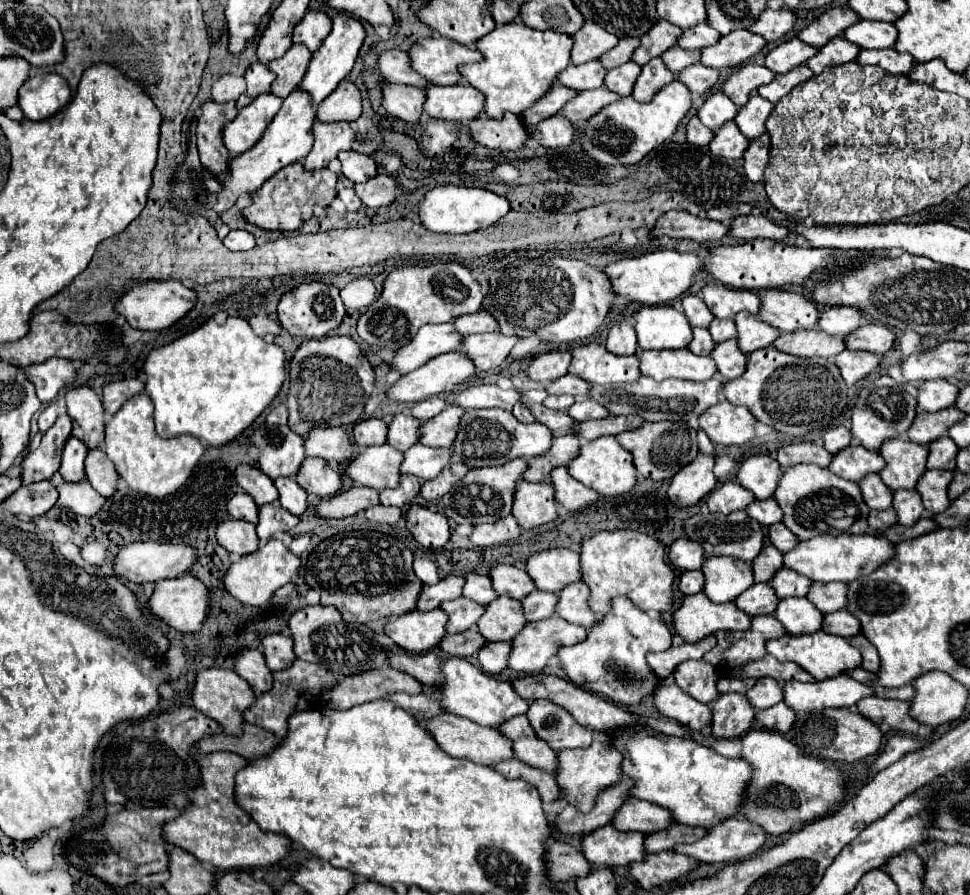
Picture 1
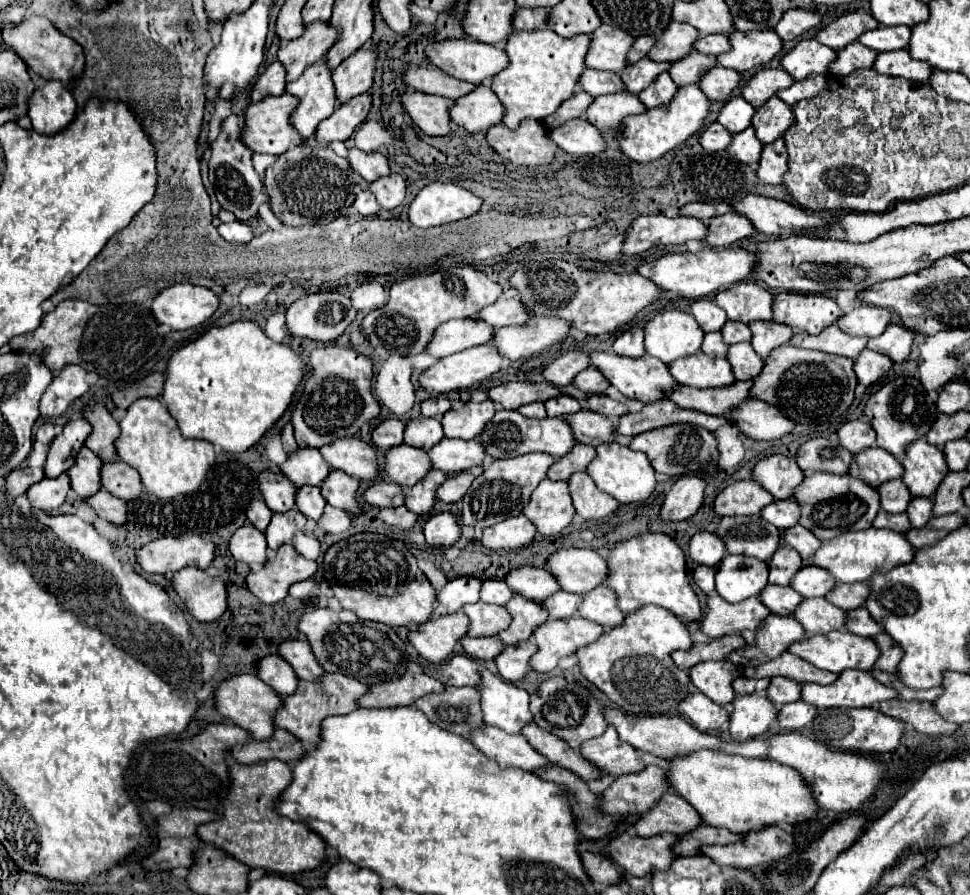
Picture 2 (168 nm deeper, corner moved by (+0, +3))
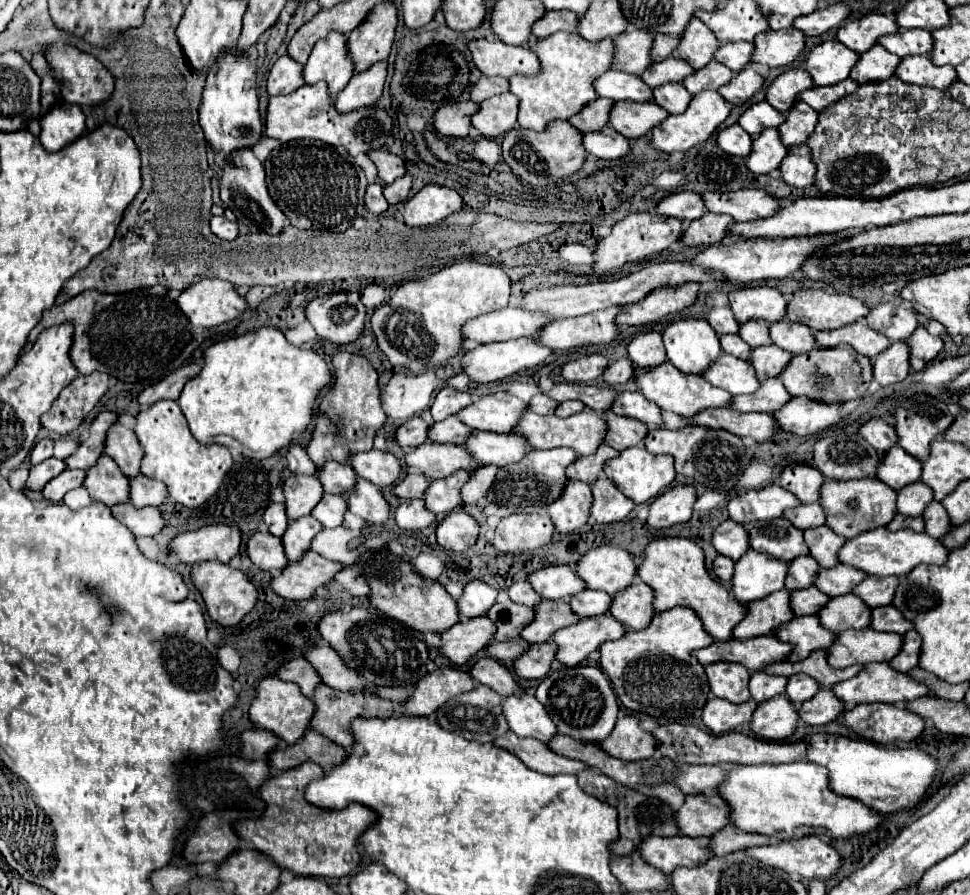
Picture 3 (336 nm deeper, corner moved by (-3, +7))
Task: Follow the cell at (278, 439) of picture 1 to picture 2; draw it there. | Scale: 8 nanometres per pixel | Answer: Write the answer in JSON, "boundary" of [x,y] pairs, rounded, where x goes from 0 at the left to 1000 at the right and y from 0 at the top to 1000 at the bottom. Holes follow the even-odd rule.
{"boundary":[[[306,501],[296,509],[296,514],[288,521],[288,525],[306,543],[331,543],[335,532],[339,530],[339,521],[325,501]]]}

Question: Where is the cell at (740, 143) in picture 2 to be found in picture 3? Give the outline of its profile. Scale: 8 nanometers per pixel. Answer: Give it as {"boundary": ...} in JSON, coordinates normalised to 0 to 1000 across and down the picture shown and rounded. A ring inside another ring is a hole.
{"boundary":[[[792,143],[775,159],[775,172],[769,179],[769,185],[777,194],[794,194],[796,190],[802,190],[802,183],[810,177],[812,163],[806,161],[804,147],[800,143]]]}

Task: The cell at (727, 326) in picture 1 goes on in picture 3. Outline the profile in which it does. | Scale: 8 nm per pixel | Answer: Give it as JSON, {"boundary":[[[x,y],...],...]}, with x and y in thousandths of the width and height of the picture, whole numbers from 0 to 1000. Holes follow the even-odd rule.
{"boundary":[[[773,358],[773,360],[763,364],[761,373],[775,389],[796,384],[796,380],[794,380],[794,362],[790,362],[790,358]]]}

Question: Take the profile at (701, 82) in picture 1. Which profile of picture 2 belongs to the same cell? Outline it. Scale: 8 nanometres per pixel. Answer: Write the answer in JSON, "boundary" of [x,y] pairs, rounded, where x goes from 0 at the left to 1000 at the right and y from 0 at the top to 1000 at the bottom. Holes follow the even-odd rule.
{"boundary":[[[745,74],[733,76],[733,80],[725,83],[721,89],[721,98],[731,112],[749,112],[760,94],[762,94],[762,80]]]}

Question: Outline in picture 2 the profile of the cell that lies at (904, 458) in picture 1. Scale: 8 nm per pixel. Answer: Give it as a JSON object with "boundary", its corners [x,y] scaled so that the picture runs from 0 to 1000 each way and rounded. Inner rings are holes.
{"boundary":[[[952,489],[943,492],[943,496],[935,496],[929,518],[933,523],[929,536],[941,554],[962,554],[968,539],[978,527],[970,501]]]}

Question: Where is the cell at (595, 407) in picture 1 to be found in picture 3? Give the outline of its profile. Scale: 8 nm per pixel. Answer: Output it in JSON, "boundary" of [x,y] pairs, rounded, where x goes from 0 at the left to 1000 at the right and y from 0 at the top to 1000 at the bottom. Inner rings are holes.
{"boundary":[[[639,438],[637,447],[631,454],[631,460],[637,465],[656,467],[666,474],[685,474],[682,458],[672,447],[666,447],[666,442],[660,442],[660,438]]]}

